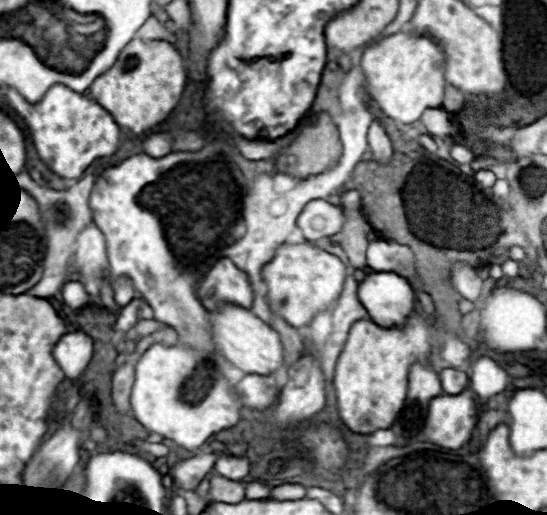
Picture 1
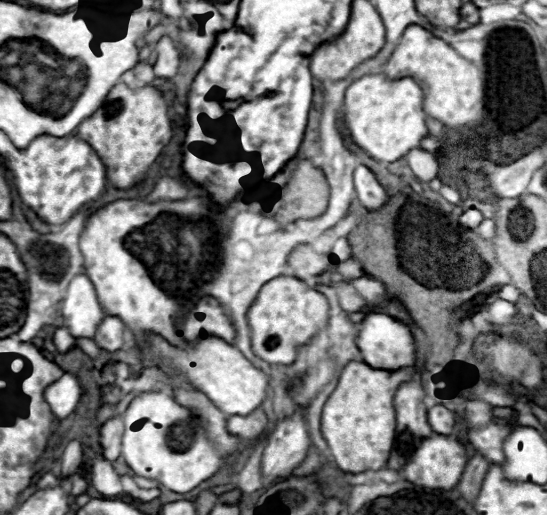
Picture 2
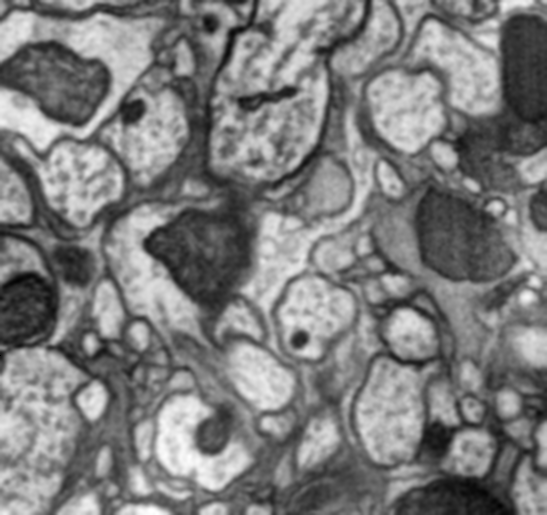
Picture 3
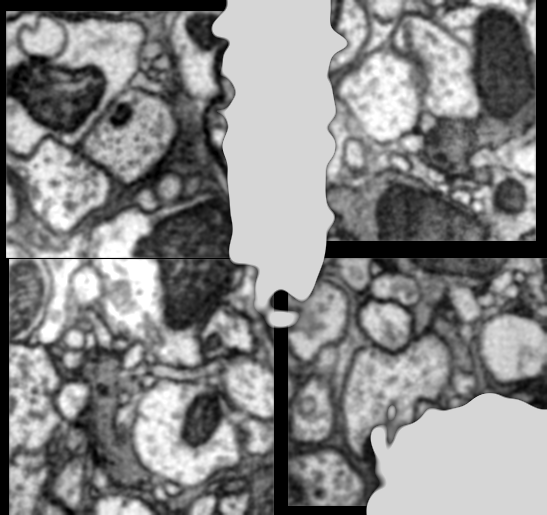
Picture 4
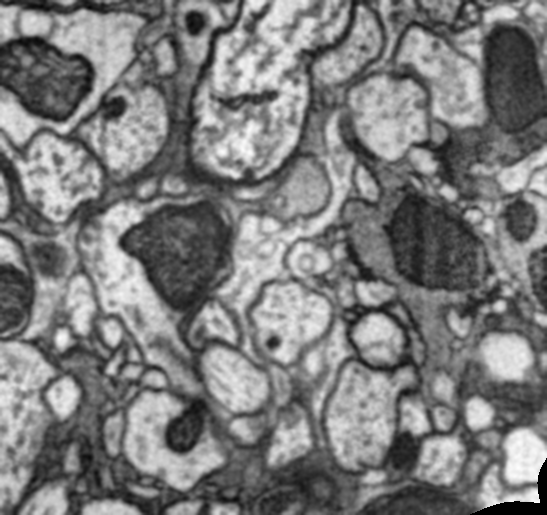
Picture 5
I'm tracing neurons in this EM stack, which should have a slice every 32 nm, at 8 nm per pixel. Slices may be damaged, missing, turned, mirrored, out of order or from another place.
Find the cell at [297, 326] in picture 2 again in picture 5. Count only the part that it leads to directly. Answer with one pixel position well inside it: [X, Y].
[290, 318]

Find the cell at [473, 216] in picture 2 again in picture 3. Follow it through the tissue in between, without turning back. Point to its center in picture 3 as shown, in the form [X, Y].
[495, 208]

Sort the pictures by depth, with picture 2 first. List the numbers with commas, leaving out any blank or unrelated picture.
2, 3, 5, 1, 4

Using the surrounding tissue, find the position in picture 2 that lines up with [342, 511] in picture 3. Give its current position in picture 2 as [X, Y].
[308, 514]

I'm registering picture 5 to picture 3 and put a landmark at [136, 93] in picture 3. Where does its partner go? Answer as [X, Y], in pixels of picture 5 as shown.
[117, 90]

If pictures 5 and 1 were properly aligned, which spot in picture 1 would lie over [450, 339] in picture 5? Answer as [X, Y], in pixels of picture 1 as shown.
[461, 302]

